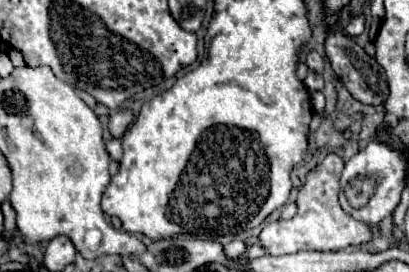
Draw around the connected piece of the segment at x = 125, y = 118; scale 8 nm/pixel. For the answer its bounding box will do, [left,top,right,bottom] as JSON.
[108,109,132,139]

